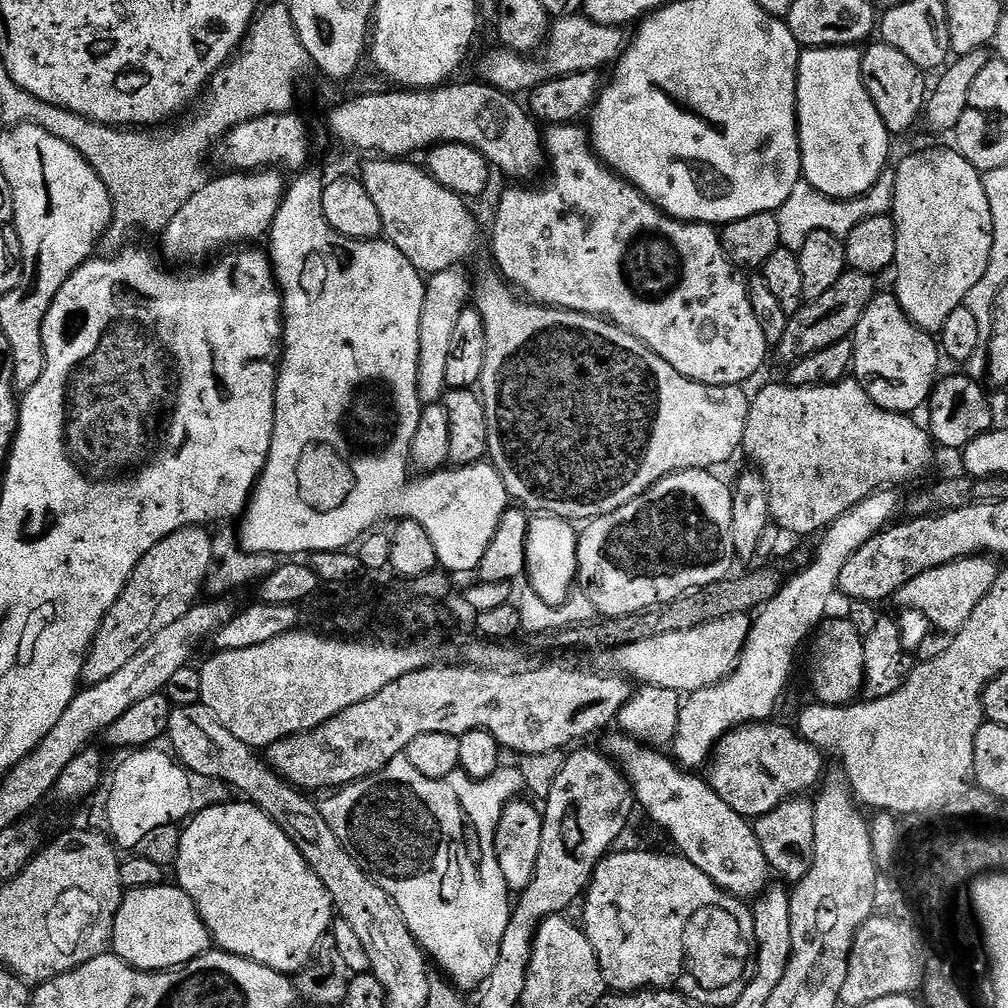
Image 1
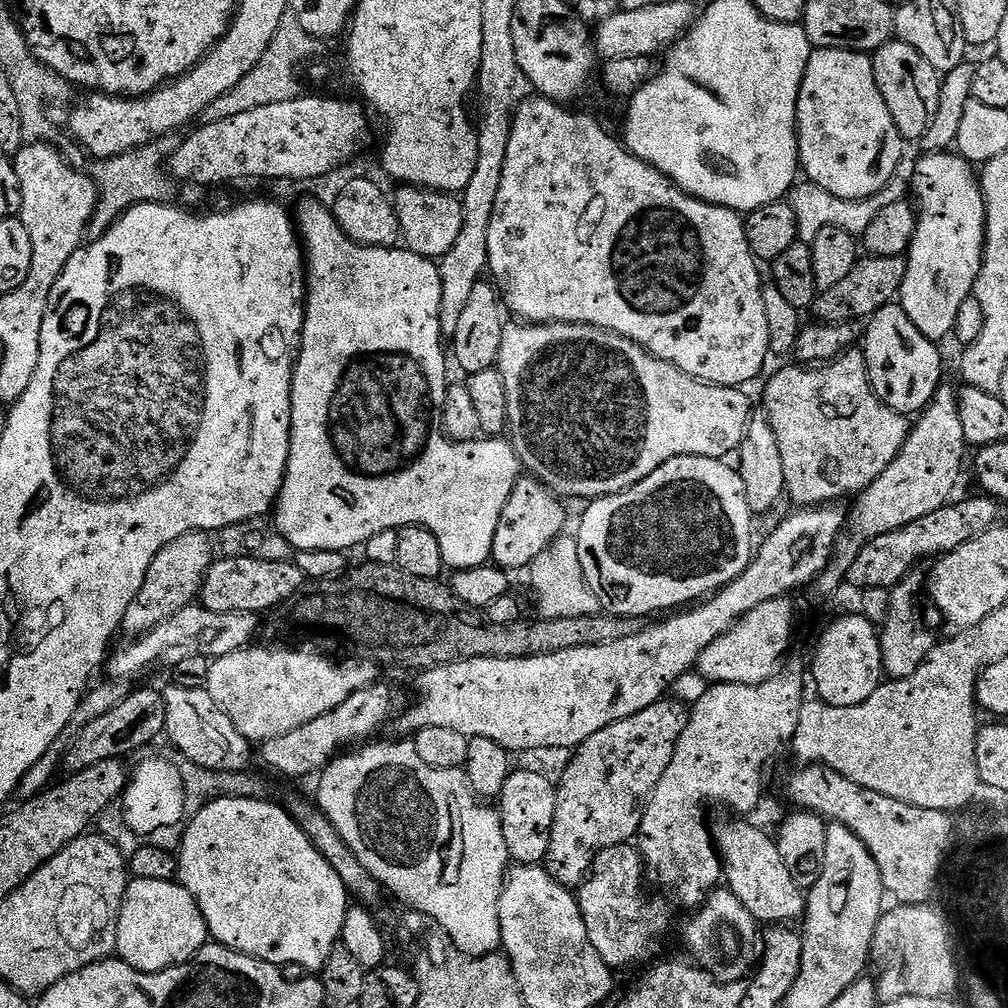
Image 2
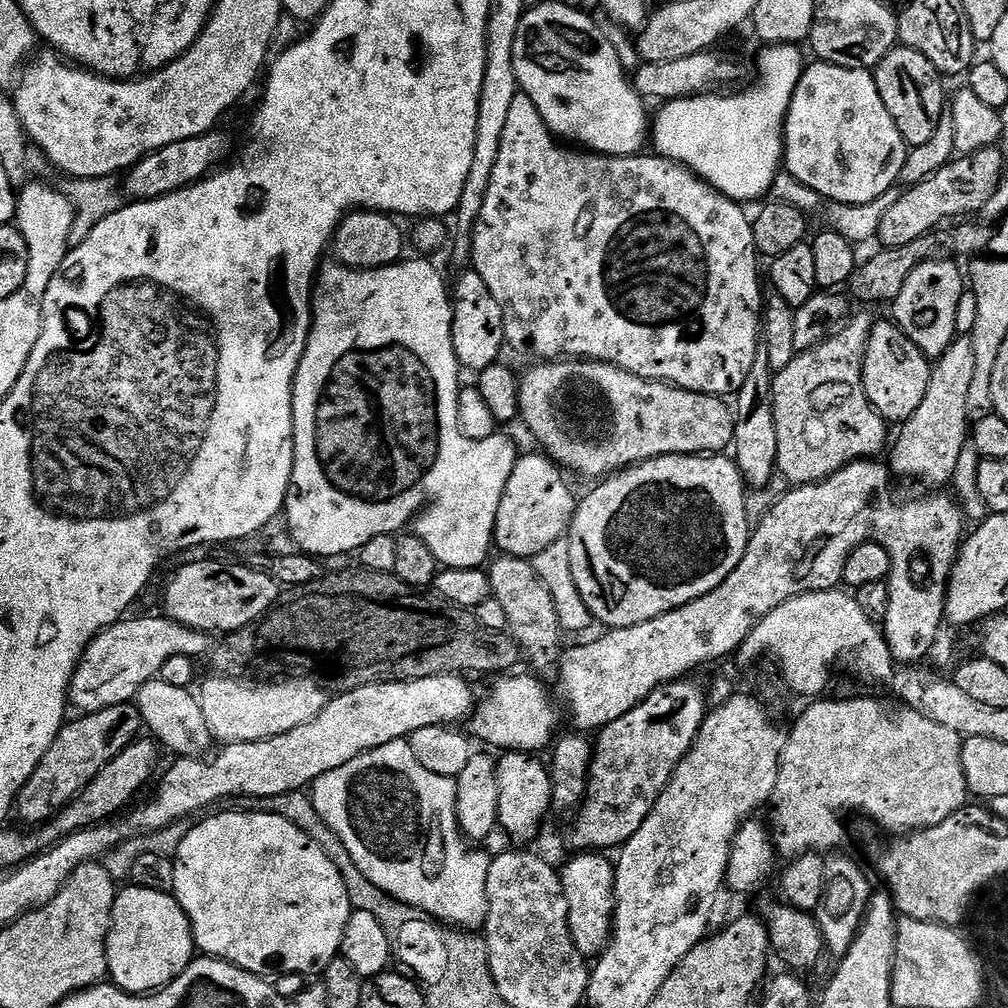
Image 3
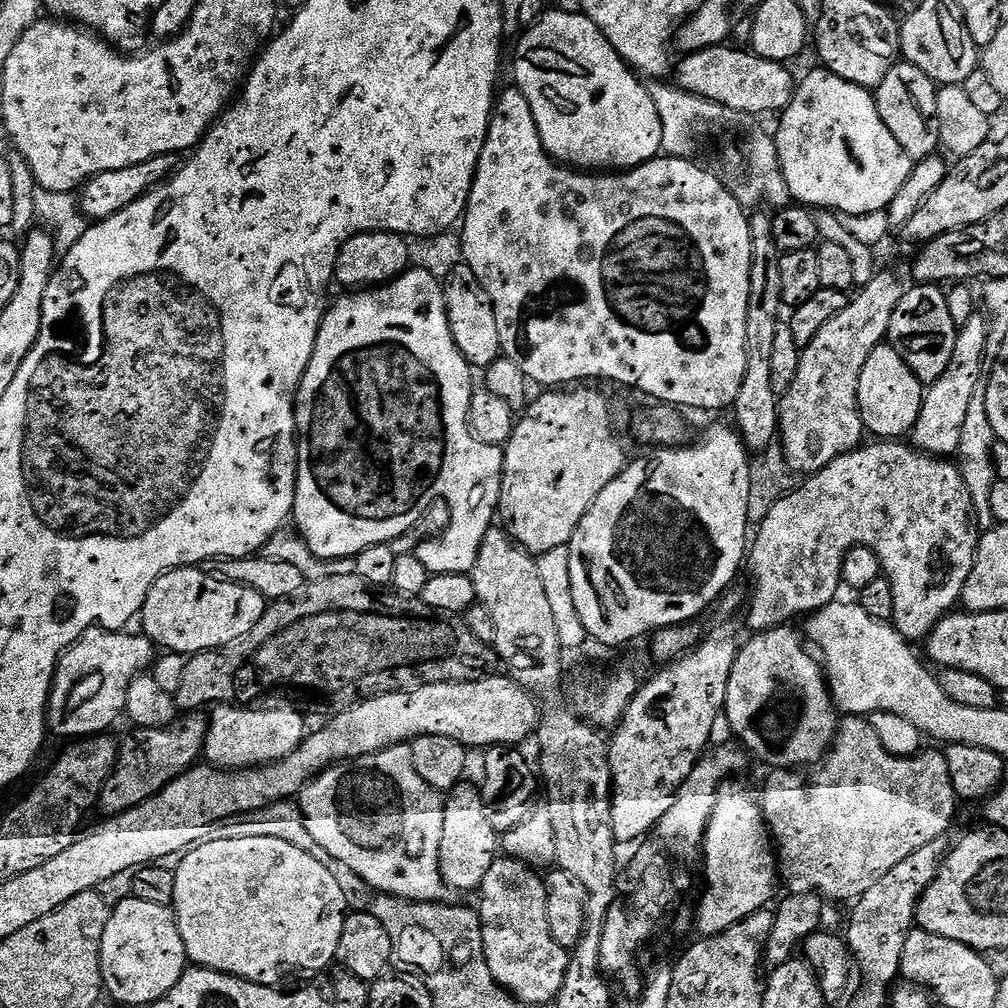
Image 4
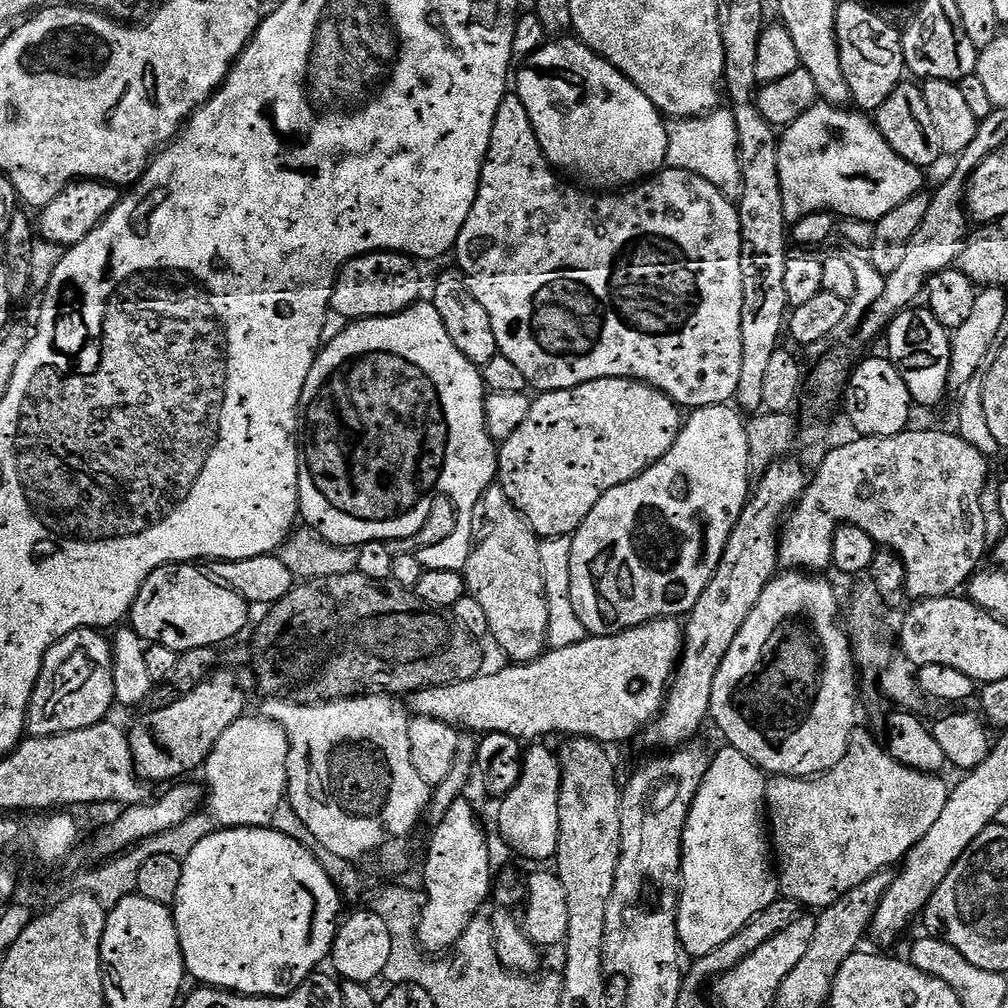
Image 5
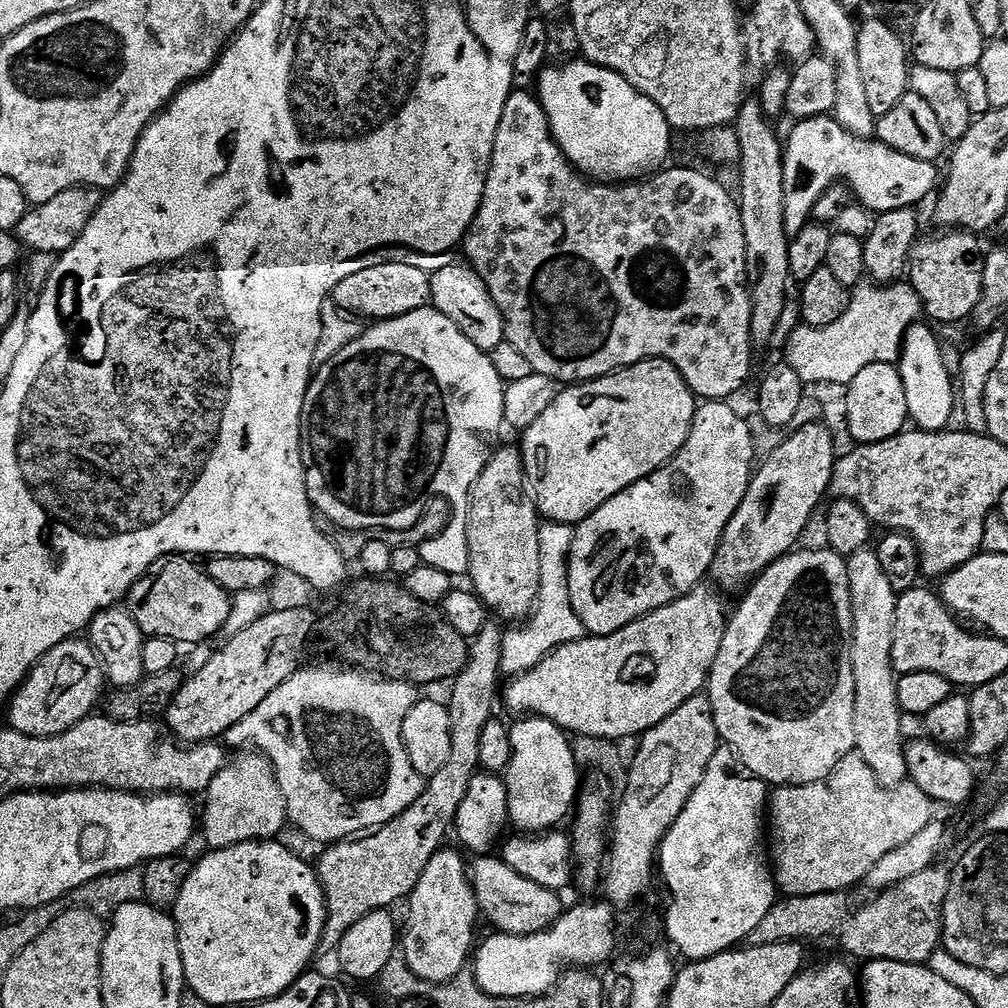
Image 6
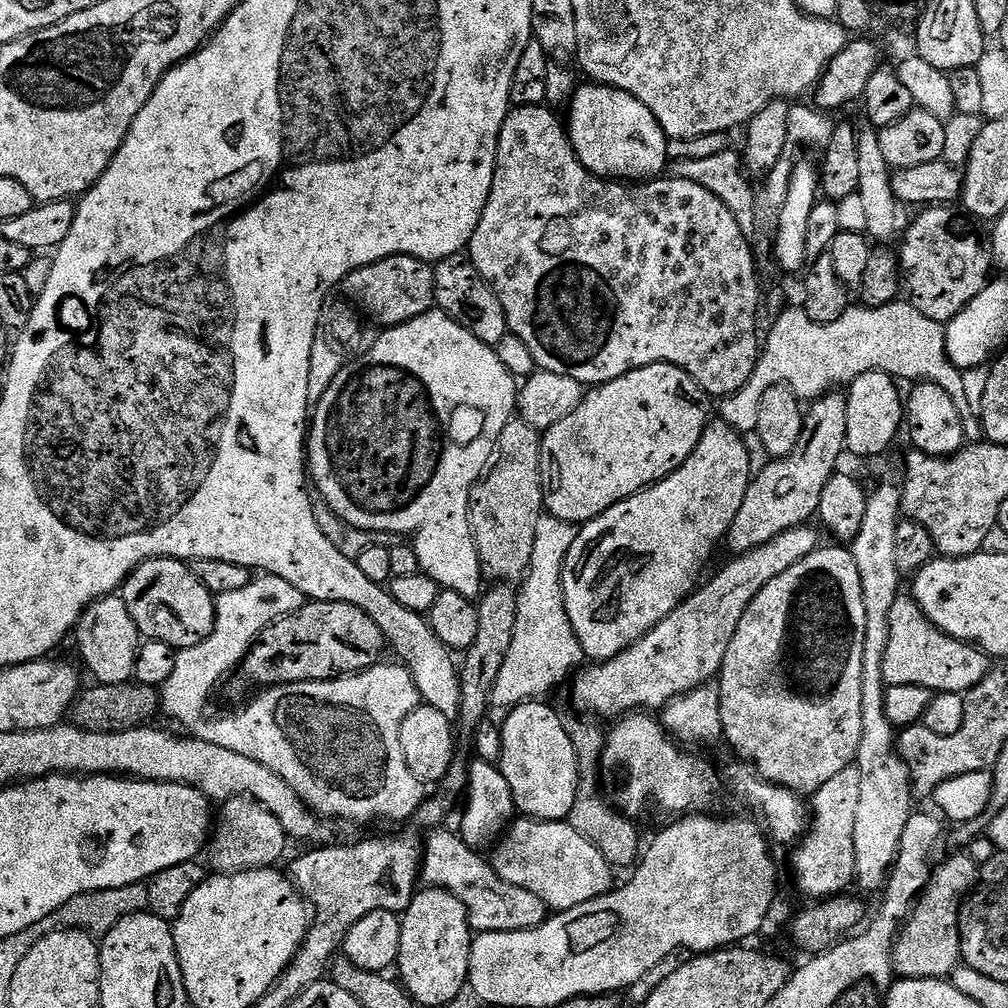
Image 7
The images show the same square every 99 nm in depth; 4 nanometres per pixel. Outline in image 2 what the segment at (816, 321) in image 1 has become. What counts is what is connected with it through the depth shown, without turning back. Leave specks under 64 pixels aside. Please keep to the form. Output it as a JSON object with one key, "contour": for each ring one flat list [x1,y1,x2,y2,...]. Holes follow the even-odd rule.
{"contour":[[899,256,894,258,864,258,861,259,838,282,838,286,823,289,815,297,814,313,820,320,828,324,848,324,851,320,867,321,879,308,885,308,897,299,900,283,904,280,905,261]]}

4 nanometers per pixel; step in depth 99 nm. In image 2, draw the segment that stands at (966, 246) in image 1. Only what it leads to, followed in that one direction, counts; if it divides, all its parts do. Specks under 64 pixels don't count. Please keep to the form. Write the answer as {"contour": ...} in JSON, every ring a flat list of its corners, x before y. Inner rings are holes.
{"contour":[[955,151,929,152,921,155,921,157,921,160,916,164,916,173,913,174,912,180,910,176,910,192,913,197,916,195,916,200,914,199,914,227,908,242,906,263,904,265,904,280,900,283,898,303,908,316,908,324,911,327,916,327,928,339,925,341,936,342,932,340,944,340,947,336,949,339,953,335,952,327,958,318,958,310,962,306,962,302,966,302,973,295,976,279,980,273,980,265,984,263,984,195,980,192,980,181,974,175,973,165,969,164,963,156,957,154]]}

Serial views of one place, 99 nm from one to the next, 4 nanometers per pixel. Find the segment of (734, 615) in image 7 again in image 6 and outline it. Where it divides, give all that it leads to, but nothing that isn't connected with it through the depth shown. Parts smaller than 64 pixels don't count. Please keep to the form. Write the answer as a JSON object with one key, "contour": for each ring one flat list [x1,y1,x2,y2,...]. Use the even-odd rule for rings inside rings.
{"contour":[[701,586,614,634,589,635,555,648,535,668,513,679,509,683,512,685,503,689,503,707,505,704,516,718,549,720,576,738,589,736,591,739,613,742,623,742,631,736,640,738,664,719,670,718,683,703,707,685,730,619,729,613,724,613,724,604,720,599,719,591,711,592,708,586]]}

